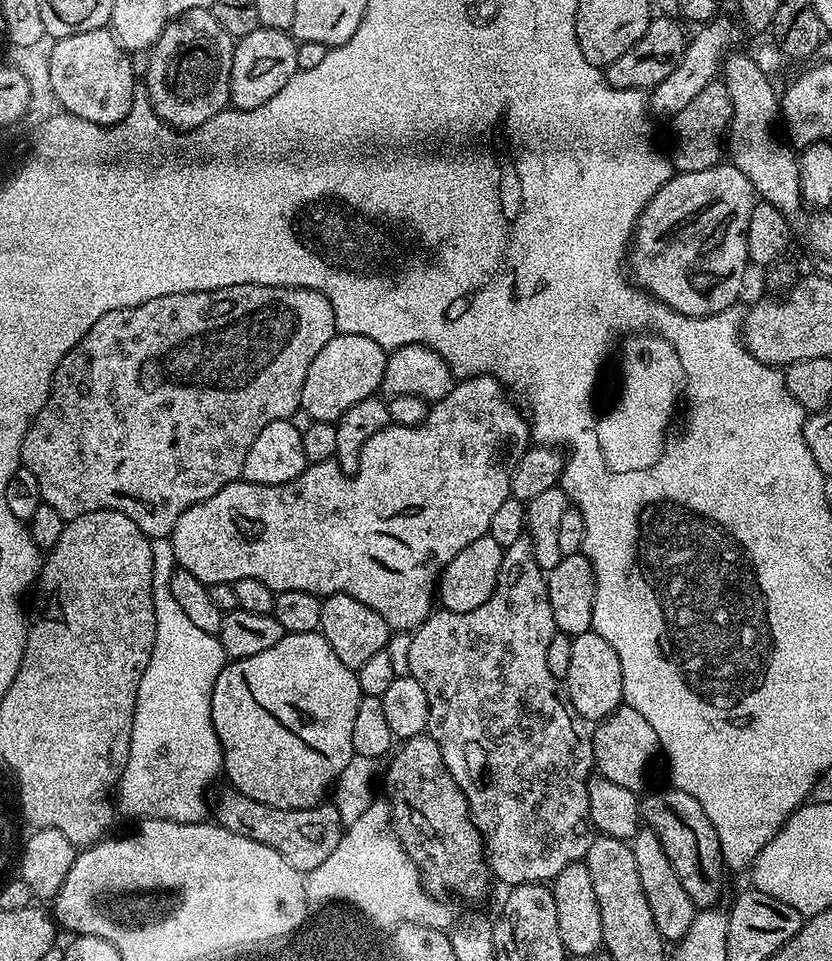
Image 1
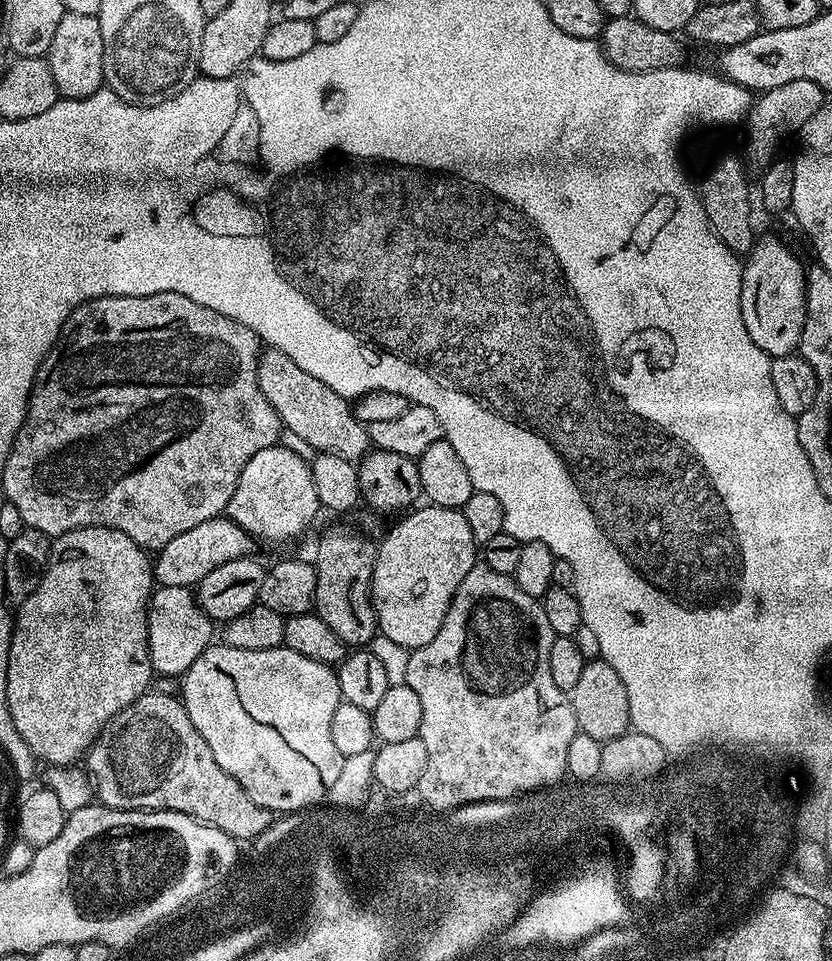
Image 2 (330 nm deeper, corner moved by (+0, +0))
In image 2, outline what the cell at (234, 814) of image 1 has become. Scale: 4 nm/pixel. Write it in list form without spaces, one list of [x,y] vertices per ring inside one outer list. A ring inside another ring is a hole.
[[[149,690],[141,694],[134,702],[130,702],[130,706],[123,708],[101,730],[100,737],[92,743],[92,747],[86,753],[87,760],[86,768],[90,773],[95,799],[105,808],[117,808],[123,812],[177,812],[178,814],[186,814],[190,818],[199,820],[201,824],[209,824],[226,834],[230,834],[233,840],[253,840],[256,836],[262,834],[263,831],[266,831],[274,821],[274,813],[270,809],[258,806],[258,802],[254,802],[248,797],[246,790],[242,790],[240,783],[234,778],[230,778],[230,774],[226,774],[226,770],[222,770],[222,766],[218,766],[218,762],[214,762],[214,753],[210,751],[210,746],[206,746],[202,734],[198,734],[198,730],[194,730],[194,722],[190,722],[190,714],[186,714],[186,706],[183,699],[172,692]]]

